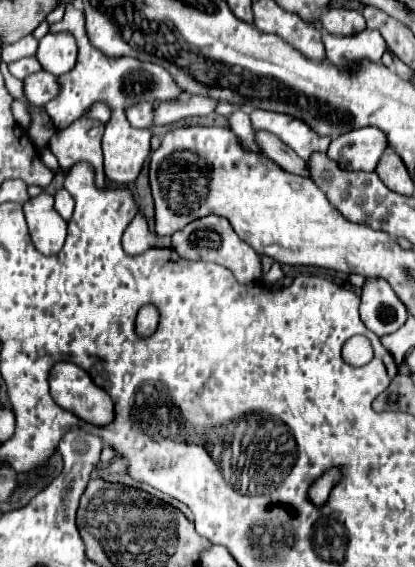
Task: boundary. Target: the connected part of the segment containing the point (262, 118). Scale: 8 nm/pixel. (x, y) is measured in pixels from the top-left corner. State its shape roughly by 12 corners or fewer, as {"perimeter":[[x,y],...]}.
{"perimeter":[[255,109],[251,123],[277,135],[301,159],[325,153],[331,139],[317,137],[289,115]]}

